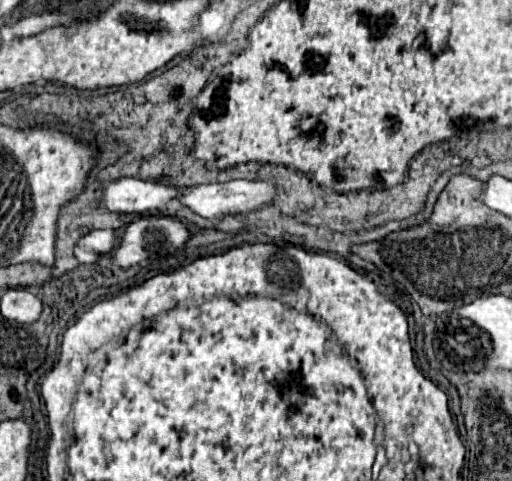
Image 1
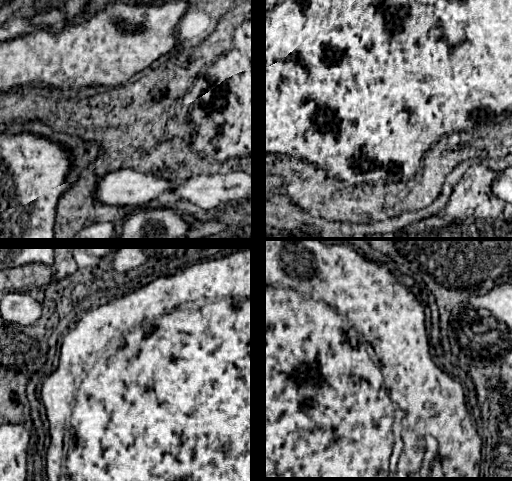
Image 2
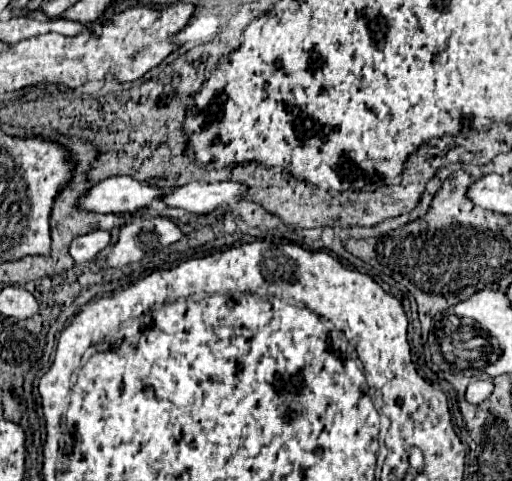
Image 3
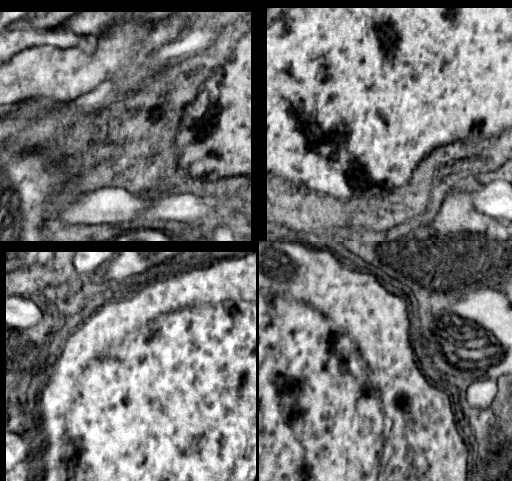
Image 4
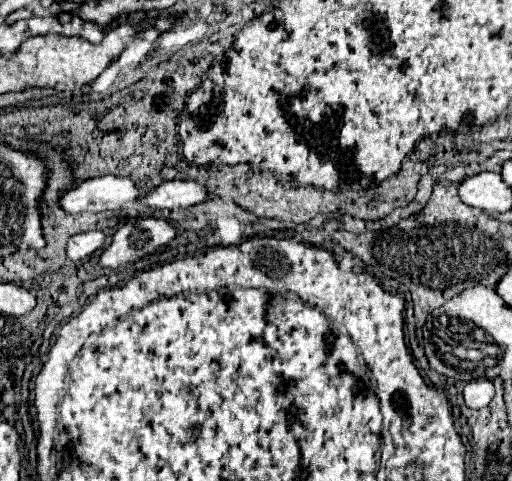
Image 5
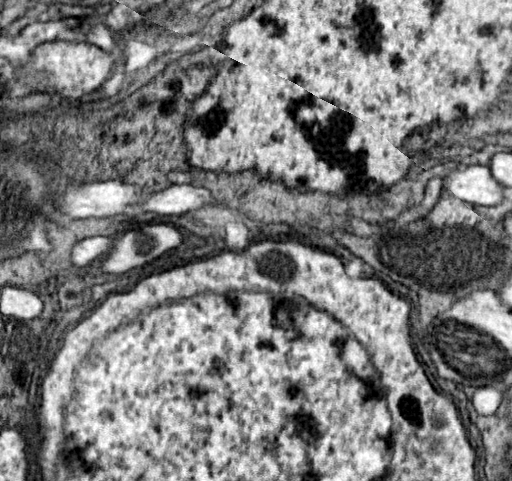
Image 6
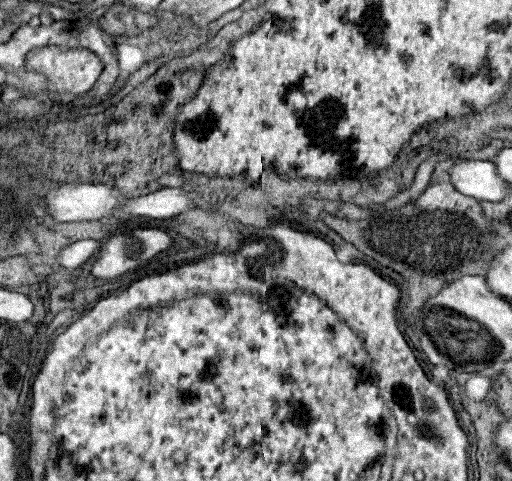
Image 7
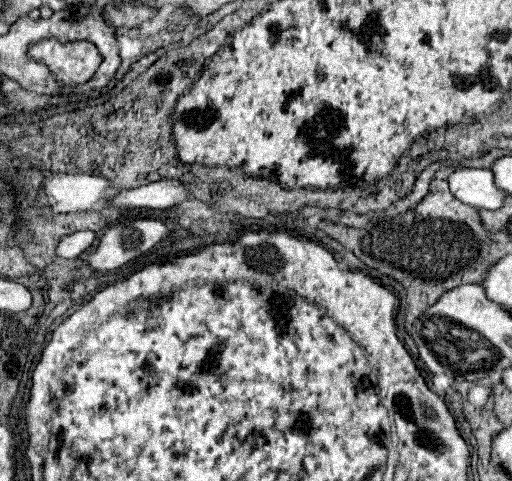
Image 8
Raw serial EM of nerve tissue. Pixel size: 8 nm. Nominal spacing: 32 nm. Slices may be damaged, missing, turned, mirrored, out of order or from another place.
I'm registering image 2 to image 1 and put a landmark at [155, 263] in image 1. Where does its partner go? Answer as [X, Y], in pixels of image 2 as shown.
[156, 267]

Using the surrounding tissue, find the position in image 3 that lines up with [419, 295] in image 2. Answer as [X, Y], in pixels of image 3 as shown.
[402, 303]

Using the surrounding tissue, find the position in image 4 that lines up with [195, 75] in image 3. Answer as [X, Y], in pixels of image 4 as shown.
[190, 87]

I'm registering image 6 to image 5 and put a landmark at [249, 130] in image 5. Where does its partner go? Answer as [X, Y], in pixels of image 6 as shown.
[257, 135]

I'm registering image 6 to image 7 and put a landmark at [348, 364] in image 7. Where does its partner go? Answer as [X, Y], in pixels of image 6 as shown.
[356, 378]

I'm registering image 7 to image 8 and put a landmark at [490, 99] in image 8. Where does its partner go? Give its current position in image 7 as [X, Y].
[490, 90]

